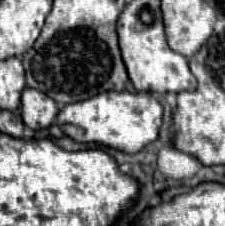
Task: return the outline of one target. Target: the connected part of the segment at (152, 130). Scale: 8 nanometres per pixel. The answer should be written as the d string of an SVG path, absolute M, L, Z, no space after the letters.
M105 91L91 99L65 105L57 115L57 125L79 143L99 143L123 153L139 153L159 135L163 107L147 93Z

